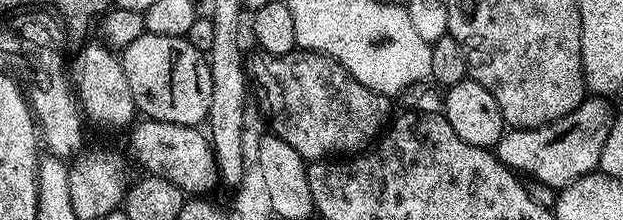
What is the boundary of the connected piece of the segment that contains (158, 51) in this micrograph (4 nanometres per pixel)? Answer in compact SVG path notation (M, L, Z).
M146 32L144 36L135 38L120 53L123 74L127 74L127 86L131 86L131 98L135 102L137 112L151 120L162 120L168 124L187 124L197 126L209 115L213 83L209 61L191 42L183 36L160 36Z

